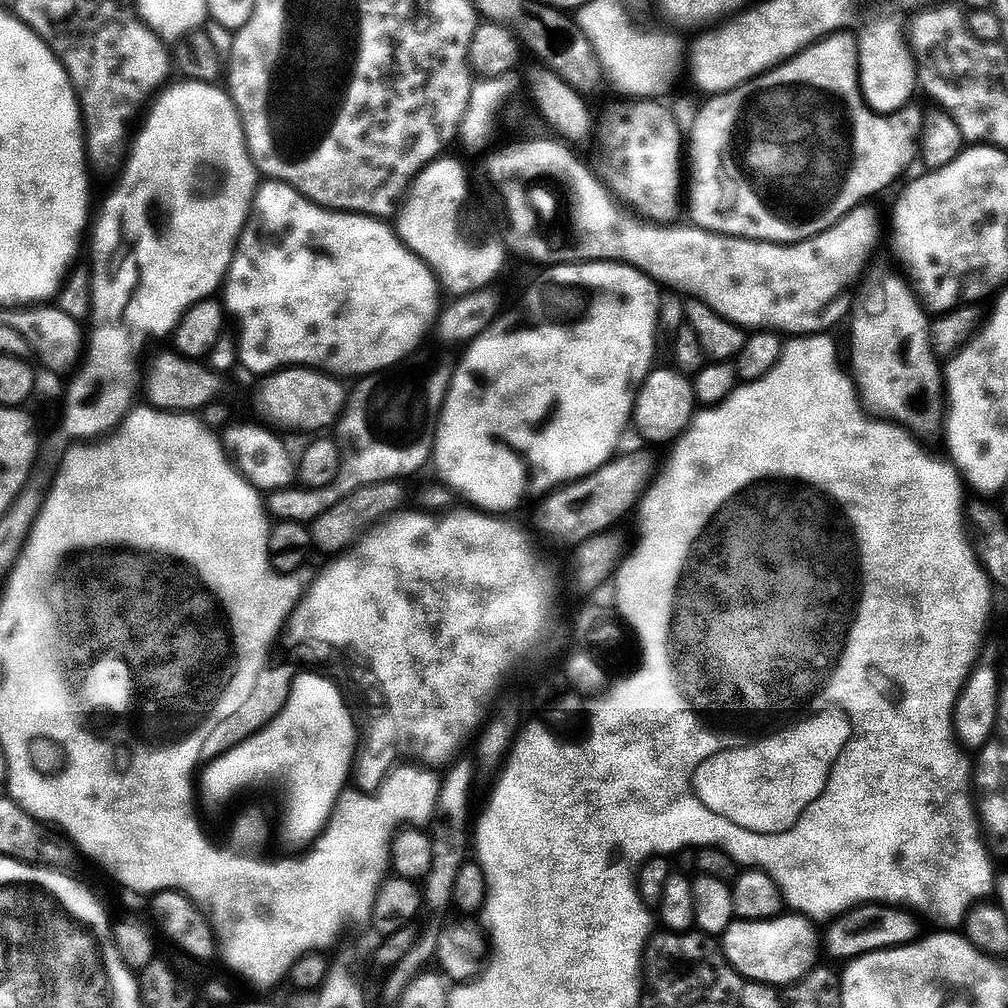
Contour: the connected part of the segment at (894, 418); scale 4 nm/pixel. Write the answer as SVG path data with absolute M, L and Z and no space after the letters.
M899 271L870 276L859 285L850 308L850 375L860 403L875 419L899 424L917 438L939 437L946 415L946 393L942 364L932 349L929 313Z

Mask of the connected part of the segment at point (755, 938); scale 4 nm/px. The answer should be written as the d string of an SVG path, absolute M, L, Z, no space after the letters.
M781 914L775 920L763 920L761 923L735 920L720 937L720 949L728 964L745 980L783 990L799 984L804 977L816 971L816 948L818 952L818 945L822 940L821 933L816 933L816 928L813 921L793 918L788 914Z

